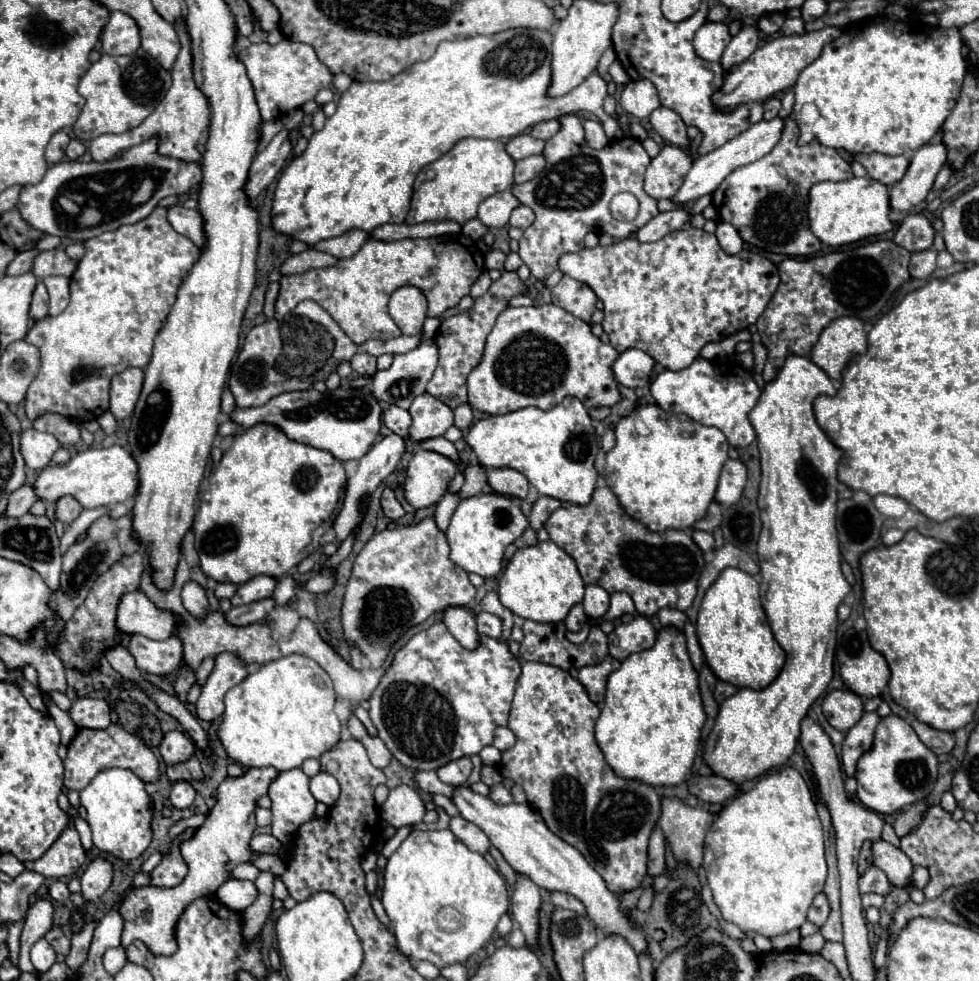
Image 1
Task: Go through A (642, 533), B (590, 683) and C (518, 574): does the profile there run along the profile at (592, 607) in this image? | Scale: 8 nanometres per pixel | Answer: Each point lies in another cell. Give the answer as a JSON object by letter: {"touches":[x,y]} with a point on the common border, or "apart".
{"A":{"touches":[599,586]},"B":"apart","C":{"touches":[583,594]}}

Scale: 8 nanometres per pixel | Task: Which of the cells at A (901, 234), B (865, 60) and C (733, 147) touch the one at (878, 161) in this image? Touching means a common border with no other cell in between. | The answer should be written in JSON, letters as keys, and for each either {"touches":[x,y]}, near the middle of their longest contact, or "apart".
{"A":"apart","B":{"touches":[878,152]},"C":"apart"}

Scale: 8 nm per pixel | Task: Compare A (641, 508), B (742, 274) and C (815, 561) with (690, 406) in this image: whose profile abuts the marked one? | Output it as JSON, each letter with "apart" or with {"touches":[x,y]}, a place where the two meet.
{"A":{"touches":[695,420]},"B":{"touches":[682,368]},"C":{"touches":[751,410]}}

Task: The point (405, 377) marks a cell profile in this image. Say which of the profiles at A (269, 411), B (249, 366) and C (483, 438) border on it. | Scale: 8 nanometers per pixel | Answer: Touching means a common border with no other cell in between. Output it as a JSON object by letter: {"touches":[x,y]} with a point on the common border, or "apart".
{"A":{"touches":[374,396]},"B":{"touches":[407,351]},"C":"apart"}

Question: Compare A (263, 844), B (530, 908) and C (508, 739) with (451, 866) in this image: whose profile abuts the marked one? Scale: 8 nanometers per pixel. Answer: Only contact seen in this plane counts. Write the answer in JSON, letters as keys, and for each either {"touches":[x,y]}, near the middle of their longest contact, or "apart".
{"A":"apart","B":{"touches":[510,900]},"C":"apart"}

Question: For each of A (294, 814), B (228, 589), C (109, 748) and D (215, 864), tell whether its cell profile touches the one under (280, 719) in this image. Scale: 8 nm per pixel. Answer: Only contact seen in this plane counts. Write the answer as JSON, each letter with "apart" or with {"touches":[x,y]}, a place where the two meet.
{"A":{"touches":[289,769]},"B":"apart","C":"apart","D":{"touches":[263,766]}}

